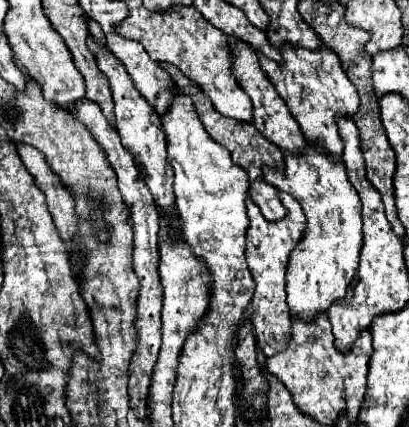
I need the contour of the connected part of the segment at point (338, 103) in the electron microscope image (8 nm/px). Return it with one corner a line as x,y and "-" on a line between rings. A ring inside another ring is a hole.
284,42
278,50
282,54
282,64
272,62
266,56
260,56
260,52
258,52
262,70
272,80
278,94
284,98
292,116
298,120
302,134
308,140
322,144
330,154
340,156
342,140
338,136
334,118
336,118
336,114
346,114
346,116
356,114
358,104
360,104
358,92
356,92
354,84
348,80
346,72
342,70
340,58
336,56
336,52
332,52
332,48
328,50
326,44
320,44
320,48
316,48
316,50
308,50
308,48
300,48
300,46

